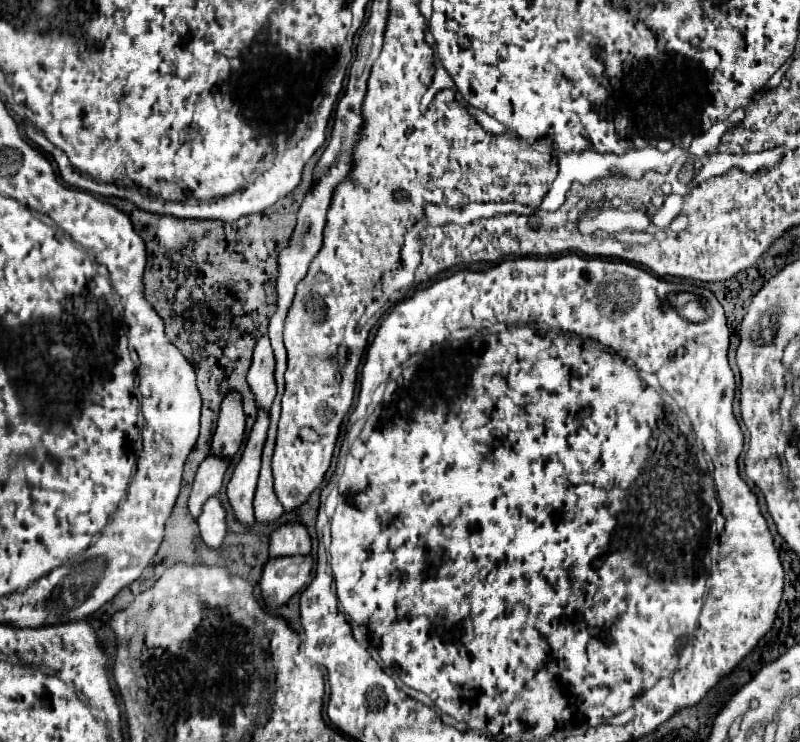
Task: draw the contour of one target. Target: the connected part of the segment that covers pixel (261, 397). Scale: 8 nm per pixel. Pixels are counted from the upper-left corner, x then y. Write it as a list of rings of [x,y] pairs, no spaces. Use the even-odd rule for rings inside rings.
[[[268,335],[260,337],[254,347],[254,359],[246,381],[254,395],[256,407],[262,411],[270,411],[270,405],[276,397],[276,383],[274,383],[274,355]]]

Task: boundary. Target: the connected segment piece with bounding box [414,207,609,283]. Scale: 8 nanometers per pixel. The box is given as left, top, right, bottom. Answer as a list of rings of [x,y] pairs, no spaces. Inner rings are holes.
[[[562,207],[554,213],[536,213],[540,217],[538,229],[532,229],[528,225],[528,217],[490,217],[490,219],[478,219],[470,223],[468,227],[460,227],[454,223],[446,223],[440,227],[426,227],[422,237],[422,261],[416,269],[416,279],[414,283],[426,283],[428,279],[436,277],[438,273],[460,267],[460,265],[474,265],[474,263],[494,263],[500,257],[526,257],[526,255],[547,255],[553,256],[554,252],[570,250],[570,253],[586,253],[594,255],[596,253],[596,235],[609,235],[604,231],[596,231],[593,235],[582,234],[576,223],[568,219],[568,207]],[[556,237],[556,239],[554,239]],[[554,245],[555,248],[554,249]]]

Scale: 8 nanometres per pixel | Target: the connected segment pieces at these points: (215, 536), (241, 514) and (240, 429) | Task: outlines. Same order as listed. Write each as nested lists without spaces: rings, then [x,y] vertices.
[[[212,497],[206,501],[202,515],[198,517],[198,529],[200,529],[200,537],[204,541],[206,547],[210,549],[220,549],[222,541],[226,537],[226,513],[220,505],[218,497]]]
[[[260,411],[256,425],[244,445],[242,457],[240,457],[238,465],[234,467],[232,479],[226,487],[228,503],[234,511],[234,517],[238,523],[242,523],[246,527],[254,525],[252,499],[254,499],[256,481],[258,481],[258,473],[260,473],[260,455],[262,455],[262,447],[266,441],[266,431],[268,431],[268,415],[266,413],[262,415],[262,411]]]
[[[230,391],[220,407],[220,419],[216,433],[212,437],[210,455],[232,459],[240,449],[242,435],[244,435],[244,413],[242,413],[240,395]]]

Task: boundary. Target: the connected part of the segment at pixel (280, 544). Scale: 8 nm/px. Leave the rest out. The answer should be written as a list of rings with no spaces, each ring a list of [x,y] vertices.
[[[300,523],[282,525],[270,537],[270,557],[308,555],[310,549],[312,549],[312,541],[308,529]]]

